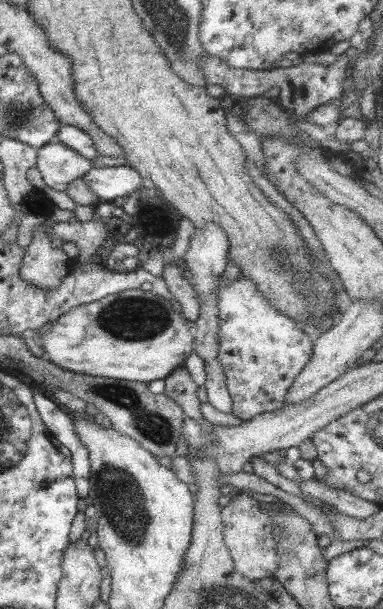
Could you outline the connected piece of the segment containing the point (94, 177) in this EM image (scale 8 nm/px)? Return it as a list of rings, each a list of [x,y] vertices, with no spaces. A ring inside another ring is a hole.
[[[130,166],[94,167],[83,175],[85,185],[100,202],[112,202],[131,195],[143,186],[144,179]]]

